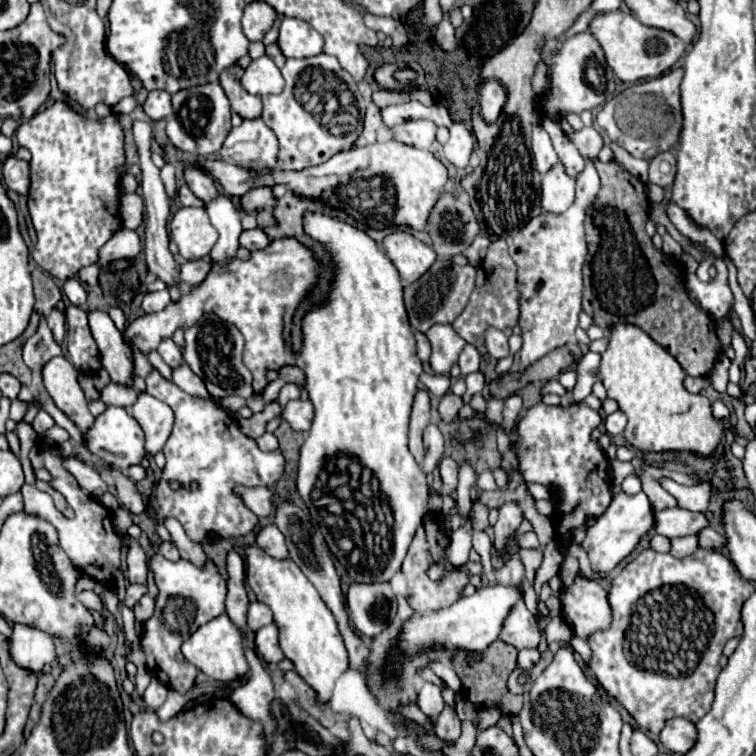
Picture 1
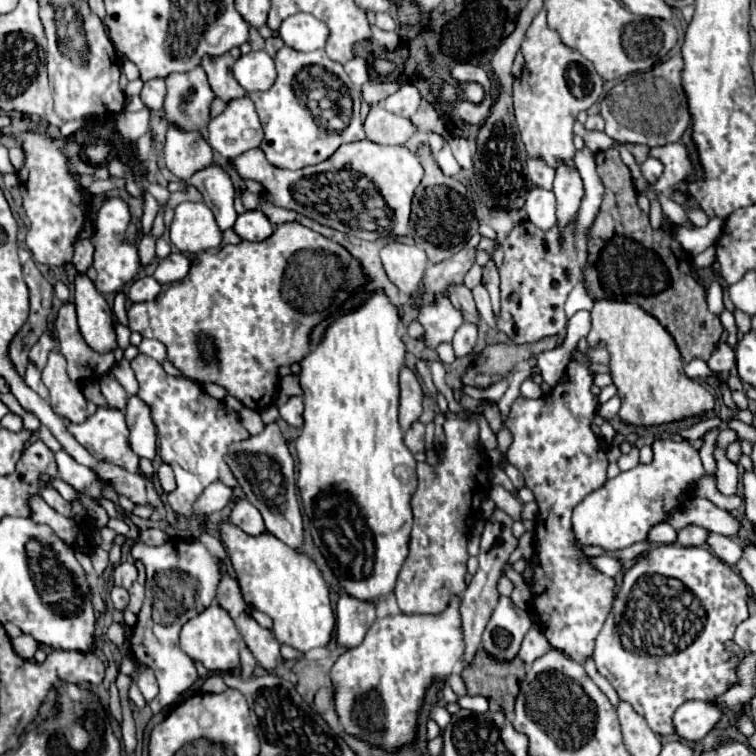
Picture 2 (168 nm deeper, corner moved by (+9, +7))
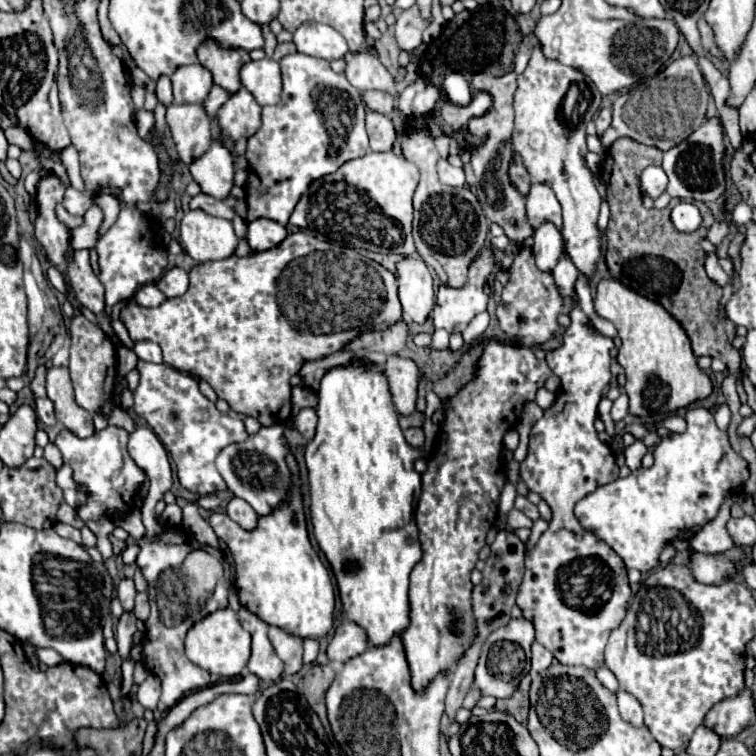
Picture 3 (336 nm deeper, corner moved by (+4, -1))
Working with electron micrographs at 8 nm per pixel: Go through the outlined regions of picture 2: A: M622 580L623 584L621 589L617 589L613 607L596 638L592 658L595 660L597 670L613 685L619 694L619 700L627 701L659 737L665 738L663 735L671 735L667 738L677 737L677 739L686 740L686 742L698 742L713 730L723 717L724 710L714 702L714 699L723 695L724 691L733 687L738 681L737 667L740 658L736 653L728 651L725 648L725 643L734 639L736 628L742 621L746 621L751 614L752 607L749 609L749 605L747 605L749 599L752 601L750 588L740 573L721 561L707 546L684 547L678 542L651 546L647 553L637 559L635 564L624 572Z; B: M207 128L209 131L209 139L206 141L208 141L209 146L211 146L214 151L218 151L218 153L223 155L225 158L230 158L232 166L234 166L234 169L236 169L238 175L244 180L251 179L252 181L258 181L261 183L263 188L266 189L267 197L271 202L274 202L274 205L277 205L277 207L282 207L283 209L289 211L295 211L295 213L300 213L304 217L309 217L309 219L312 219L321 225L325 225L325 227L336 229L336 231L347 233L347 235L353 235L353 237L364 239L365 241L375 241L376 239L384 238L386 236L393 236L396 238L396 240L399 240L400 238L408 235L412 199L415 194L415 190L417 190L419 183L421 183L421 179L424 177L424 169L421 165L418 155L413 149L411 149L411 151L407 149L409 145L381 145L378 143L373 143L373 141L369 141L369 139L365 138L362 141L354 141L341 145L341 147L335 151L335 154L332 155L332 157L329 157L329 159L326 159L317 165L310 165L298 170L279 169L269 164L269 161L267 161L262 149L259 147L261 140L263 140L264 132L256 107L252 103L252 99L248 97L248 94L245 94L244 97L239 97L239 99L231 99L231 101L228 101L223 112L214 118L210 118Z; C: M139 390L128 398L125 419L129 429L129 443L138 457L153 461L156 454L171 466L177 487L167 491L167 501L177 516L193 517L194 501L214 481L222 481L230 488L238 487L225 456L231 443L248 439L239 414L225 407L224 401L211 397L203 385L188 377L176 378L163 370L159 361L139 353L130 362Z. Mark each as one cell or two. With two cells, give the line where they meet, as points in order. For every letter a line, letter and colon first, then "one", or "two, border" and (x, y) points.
A: two, border (713, 700), (694, 699), (683, 702), (672, 714), (675, 736)
B: two, border (258, 147), (245, 150), (231, 161)
C: two, border (136, 395), (150, 410), (150, 418), (154, 424), (157, 438), (158, 453)

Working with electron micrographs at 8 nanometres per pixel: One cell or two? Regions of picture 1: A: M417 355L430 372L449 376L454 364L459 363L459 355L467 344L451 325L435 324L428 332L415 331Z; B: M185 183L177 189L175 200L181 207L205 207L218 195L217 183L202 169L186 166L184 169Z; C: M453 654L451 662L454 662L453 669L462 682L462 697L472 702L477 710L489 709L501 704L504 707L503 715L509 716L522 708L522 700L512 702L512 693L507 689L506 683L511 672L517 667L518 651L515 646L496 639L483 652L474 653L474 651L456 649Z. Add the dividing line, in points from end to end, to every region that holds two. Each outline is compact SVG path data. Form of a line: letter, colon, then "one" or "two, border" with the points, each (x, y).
A: two, border (426, 333), (425, 335), (430, 344), (430, 355), (427, 365)
B: two, border (185, 182), (187, 187), (205, 204)
C: one

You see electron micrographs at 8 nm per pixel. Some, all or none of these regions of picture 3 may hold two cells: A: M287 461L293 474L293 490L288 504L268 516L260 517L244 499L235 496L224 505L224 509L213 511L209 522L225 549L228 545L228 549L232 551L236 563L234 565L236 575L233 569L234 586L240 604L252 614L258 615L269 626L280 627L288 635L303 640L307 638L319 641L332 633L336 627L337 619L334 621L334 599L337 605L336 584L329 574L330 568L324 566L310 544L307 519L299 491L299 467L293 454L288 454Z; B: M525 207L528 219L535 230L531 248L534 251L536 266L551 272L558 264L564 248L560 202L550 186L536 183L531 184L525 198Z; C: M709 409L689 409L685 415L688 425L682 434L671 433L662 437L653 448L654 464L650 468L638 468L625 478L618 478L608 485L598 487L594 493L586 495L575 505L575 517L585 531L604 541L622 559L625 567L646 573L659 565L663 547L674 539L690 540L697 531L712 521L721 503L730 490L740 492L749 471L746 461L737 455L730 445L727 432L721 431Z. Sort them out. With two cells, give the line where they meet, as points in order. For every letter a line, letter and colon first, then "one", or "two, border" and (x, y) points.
A: two, border (224, 509), (233, 520), (246, 530), (251, 530), (257, 525), (257, 518), (259, 516)
B: two, border (535, 230), (544, 220), (549, 220), (560, 230)
C: one

